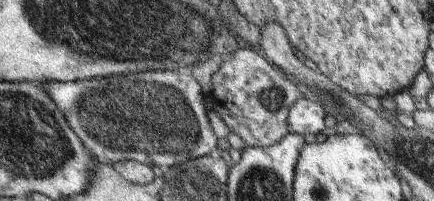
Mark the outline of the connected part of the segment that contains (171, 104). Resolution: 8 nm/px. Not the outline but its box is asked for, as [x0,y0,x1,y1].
[47,70,217,168]

